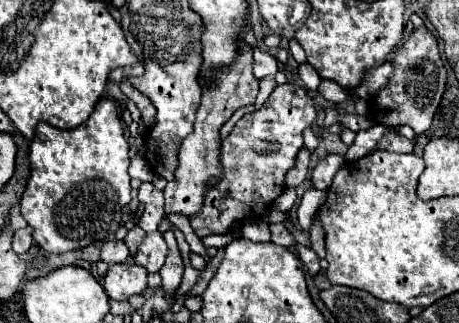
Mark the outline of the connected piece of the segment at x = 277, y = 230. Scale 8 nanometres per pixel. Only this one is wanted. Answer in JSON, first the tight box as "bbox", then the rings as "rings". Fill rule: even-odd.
{"bbox":[270,223,294,247],"rings":[[[284,223],[270,225],[270,231],[272,231],[272,241],[274,243],[284,245],[284,247],[292,247],[294,245],[294,235],[288,231],[288,227]]]}

